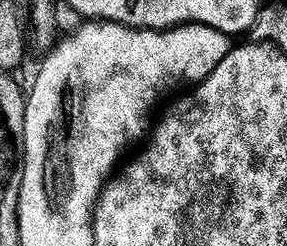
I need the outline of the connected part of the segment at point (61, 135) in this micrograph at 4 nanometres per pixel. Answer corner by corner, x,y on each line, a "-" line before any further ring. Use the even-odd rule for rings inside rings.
83,21
80,24
80,27
72,35
65,36
64,34
55,46
42,56
43,64
40,65
39,72
36,73
35,80
31,83
31,91
29,87
25,95
23,105
23,165
31,173
36,173
35,171
40,170
40,176
33,177
31,180
31,199
43,199
43,195
46,195
48,199
55,199
55,187
51,187
53,183
58,184
59,199
63,199
63,185
68,178
70,180
86,179
86,182
83,183
83,187
79,187
79,183
75,183
75,187
71,187
71,195
67,195
67,199
79,199
79,191
83,191
83,195
87,195
87,199
96,200
105,180
116,170
117,164
120,162
119,154
134,139
140,138
139,140
142,140
148,134
149,123
147,127
147,118
150,117
151,110
155,107
155,102
166,91
171,91
174,87
181,86
182,83
194,85
200,83
205,77
209,77
209,73
213,73
215,66
231,52
233,46
232,40
226,33
200,23
180,23
177,27
169,27
161,31
150,31
147,27
126,27
123,23
109,23
106,21
-
50,139
55,142
55,148
52,149
51,155
47,155
46,147

